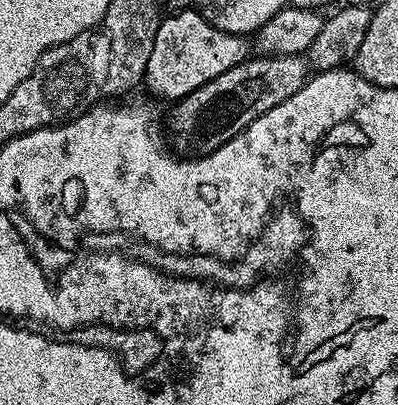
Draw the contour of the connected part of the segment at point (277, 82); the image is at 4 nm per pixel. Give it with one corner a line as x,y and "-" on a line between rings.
303,55
248,57
233,69
221,73
221,77
213,77
213,81
201,85
201,89
193,89
193,93
184,99
174,100
172,107
175,108
165,119
170,146
183,157
213,153
221,149
225,141
233,141
237,133
253,125
257,117
281,105
281,101
289,101
297,89
307,84
308,78
309,64

